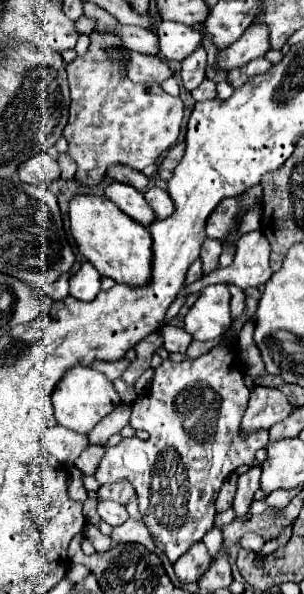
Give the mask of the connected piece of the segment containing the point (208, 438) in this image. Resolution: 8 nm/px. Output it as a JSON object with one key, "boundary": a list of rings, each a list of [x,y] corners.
{"boundary":[[[222,341],[218,347],[214,347],[212,351],[196,357],[196,359],[184,359],[180,363],[172,361],[172,359],[164,359],[162,365],[154,371],[154,377],[152,377],[152,383],[150,383],[150,389],[146,395],[140,395],[134,403],[132,403],[132,417],[130,417],[130,425],[136,427],[136,429],[146,429],[150,433],[150,439],[148,441],[142,441],[142,439],[122,439],[118,445],[114,447],[106,447],[100,463],[98,463],[98,469],[94,473],[96,481],[100,485],[108,483],[108,481],[118,481],[118,479],[124,479],[128,477],[128,481],[132,481],[136,493],[138,493],[138,503],[140,503],[140,513],[142,513],[142,519],[144,523],[148,525],[150,533],[154,535],[154,541],[158,545],[158,549],[162,549],[168,559],[172,563],[178,561],[178,557],[182,553],[186,553],[186,549],[190,549],[190,545],[194,545],[196,541],[200,541],[204,537],[204,533],[212,527],[214,523],[214,515],[216,515],[216,507],[214,507],[214,501],[218,497],[218,491],[222,487],[222,483],[226,481],[226,477],[230,473],[234,473],[234,469],[238,469],[240,465],[250,465],[252,461],[238,461],[238,435],[240,435],[240,419],[246,411],[246,405],[248,405],[248,399],[250,399],[250,391],[248,387],[244,385],[244,379],[242,379],[242,365],[240,365],[240,359],[238,359],[238,353],[232,349],[232,343],[230,341]]]}

